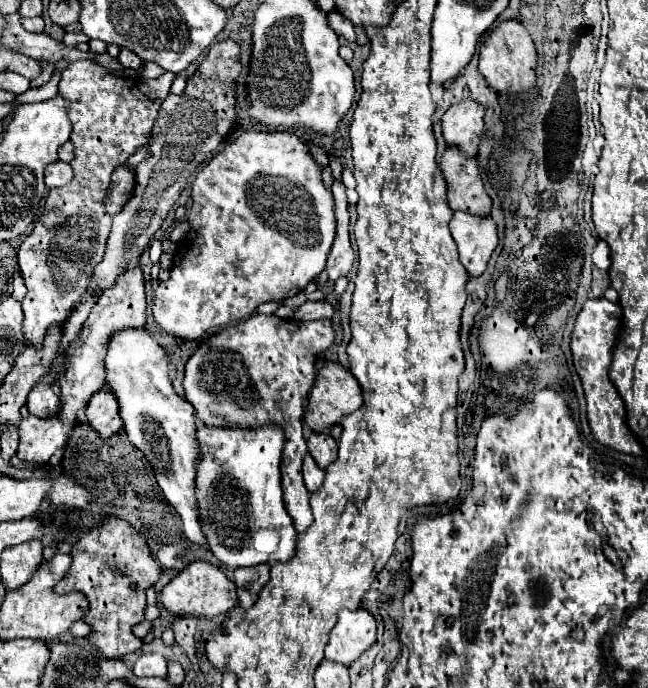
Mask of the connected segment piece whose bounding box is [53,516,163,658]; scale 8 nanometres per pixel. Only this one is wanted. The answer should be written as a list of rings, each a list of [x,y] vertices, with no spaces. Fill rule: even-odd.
[[[107,516],[99,526],[85,532],[73,544],[71,558],[73,564],[69,572],[57,582],[57,586],[53,586],[53,592],[79,592],[87,598],[89,610],[83,616],[83,620],[91,626],[87,642],[93,644],[105,658],[121,658],[137,652],[143,640],[133,634],[133,628],[145,620],[145,590],[153,586],[163,572],[163,566],[153,558],[147,540],[133,530],[127,520]]]

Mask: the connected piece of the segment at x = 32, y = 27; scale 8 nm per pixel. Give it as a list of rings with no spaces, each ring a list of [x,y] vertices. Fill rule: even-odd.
[[[21,18],[21,24],[27,32],[43,32],[45,30],[45,20],[39,18]]]

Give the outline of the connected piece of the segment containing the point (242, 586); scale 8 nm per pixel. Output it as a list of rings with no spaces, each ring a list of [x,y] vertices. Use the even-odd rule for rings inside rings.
[[[271,564],[235,570],[233,582],[237,586],[237,596],[239,596],[241,608],[249,608],[249,606],[253,606],[253,602],[257,602],[261,588],[269,582],[269,570],[271,570]]]

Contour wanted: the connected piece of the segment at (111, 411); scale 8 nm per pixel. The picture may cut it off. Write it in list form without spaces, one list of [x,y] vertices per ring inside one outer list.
[[[101,390],[93,394],[85,414],[87,414],[89,426],[101,438],[111,438],[121,430],[121,418],[117,416],[117,400],[109,394],[109,390]]]

